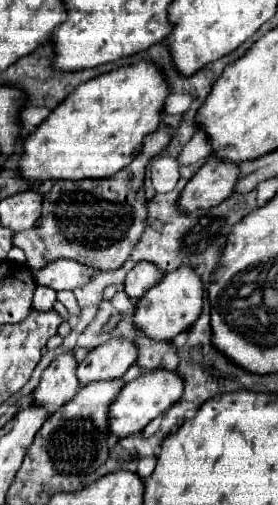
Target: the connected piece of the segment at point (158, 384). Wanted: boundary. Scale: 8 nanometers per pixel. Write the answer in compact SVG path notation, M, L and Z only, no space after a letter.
M167 370L143 372L133 382L127 382L113 400L113 406L109 406L109 432L113 432L113 436L117 438L139 434L153 418L161 416L169 406L173 406L181 398L181 394L183 382L177 372Z

